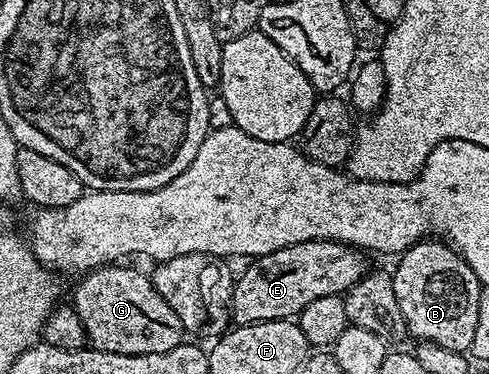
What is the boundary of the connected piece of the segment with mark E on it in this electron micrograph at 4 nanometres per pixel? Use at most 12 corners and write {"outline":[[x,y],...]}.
{"outline":[[309,240],[251,259],[235,325],[298,317],[368,271],[365,251]]}

